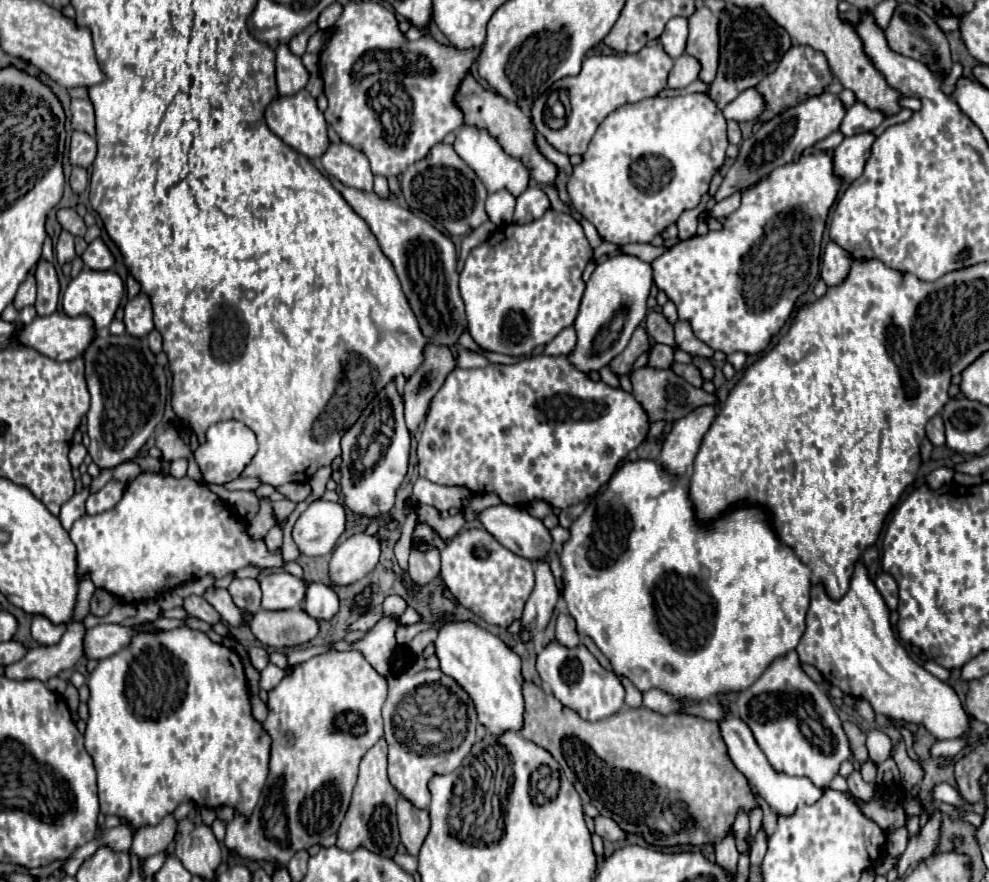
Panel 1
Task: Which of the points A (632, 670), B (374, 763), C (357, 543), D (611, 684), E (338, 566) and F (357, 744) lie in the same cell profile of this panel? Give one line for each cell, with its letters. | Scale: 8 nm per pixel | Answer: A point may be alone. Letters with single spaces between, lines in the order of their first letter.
A
B
C E
D
F

